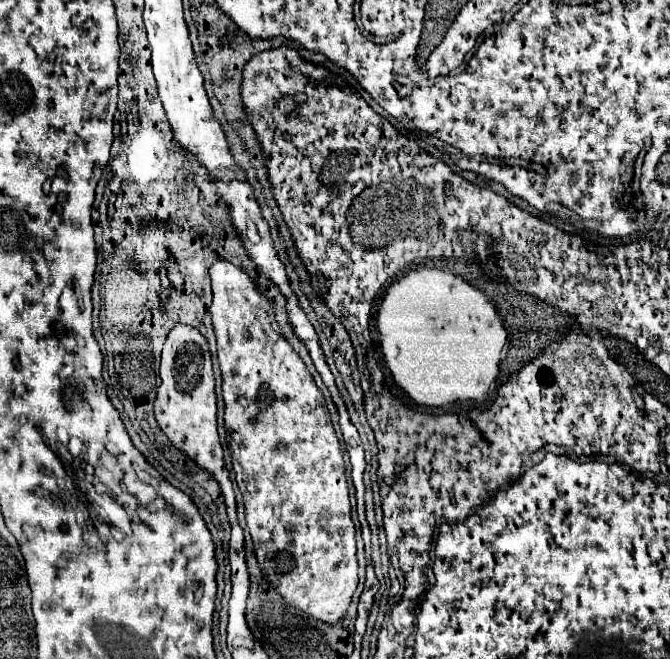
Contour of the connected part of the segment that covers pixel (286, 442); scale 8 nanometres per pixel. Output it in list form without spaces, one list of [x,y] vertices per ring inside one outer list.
[[[215,262],[211,266],[211,282],[213,282],[213,304],[211,304],[211,316],[213,316],[213,328],[215,328],[215,338],[217,338],[217,358],[221,366],[221,376],[223,376],[223,402],[225,402],[225,430],[229,434],[229,450],[233,458],[233,470],[235,470],[235,480],[237,486],[243,494],[243,504],[245,504],[245,520],[247,528],[253,540],[255,556],[261,566],[261,572],[265,580],[277,590],[279,596],[285,598],[287,604],[293,608],[325,622],[325,624],[335,624],[347,614],[351,596],[357,588],[357,556],[355,556],[355,526],[351,520],[351,506],[349,506],[349,490],[347,490],[347,480],[345,480],[345,464],[343,464],[343,454],[339,448],[339,440],[335,436],[335,430],[329,422],[319,422],[313,410],[317,408],[321,400],[321,390],[315,386],[311,374],[307,372],[303,360],[295,354],[295,350],[287,344],[287,340],[281,336],[275,318],[273,318],[273,304],[267,300],[263,294],[257,292],[257,282],[247,276],[241,268],[229,264],[229,262]]]

